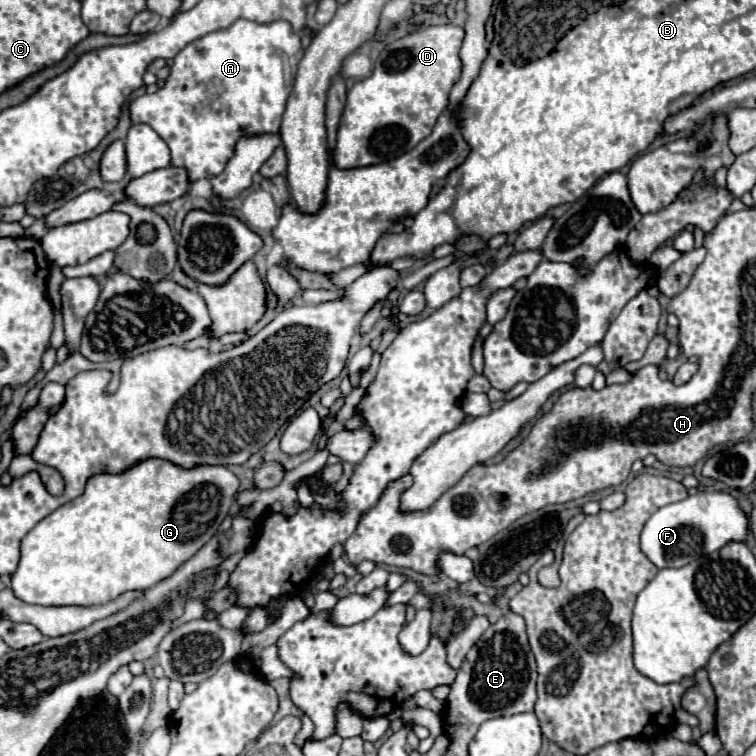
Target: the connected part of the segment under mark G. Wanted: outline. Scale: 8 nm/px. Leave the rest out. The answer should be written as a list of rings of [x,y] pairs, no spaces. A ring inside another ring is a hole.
[[[146,458],[140,460],[138,464],[130,466],[128,470],[120,472],[120,474],[94,474],[88,478],[84,492],[74,498],[72,502],[60,506],[58,510],[54,510],[52,514],[48,514],[44,520],[40,520],[24,538],[22,538],[22,550],[20,550],[20,564],[16,568],[16,572],[12,574],[12,590],[18,598],[22,598],[24,602],[30,604],[40,604],[40,606],[98,606],[98,604],[106,604],[114,598],[118,598],[118,594],[124,594],[126,590],[148,590],[152,586],[156,586],[160,580],[172,576],[176,572],[176,568],[180,564],[184,564],[188,558],[192,558],[220,528],[222,520],[230,514],[230,506],[238,494],[240,482],[238,476],[234,472],[230,472],[226,466],[194,466],[194,468],[182,468],[176,466],[168,460],[162,458]]]

